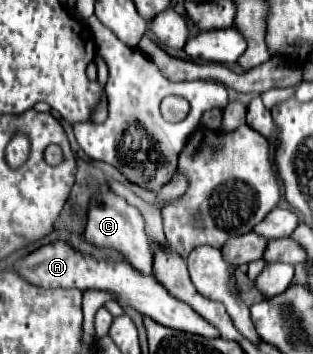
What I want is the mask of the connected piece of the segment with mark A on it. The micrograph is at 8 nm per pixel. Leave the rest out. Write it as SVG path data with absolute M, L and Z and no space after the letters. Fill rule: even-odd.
M54 242L50 246L38 248L36 252L28 254L26 258L22 258L16 264L16 272L20 276L24 276L28 282L32 282L36 286L44 286L44 288L78 288L78 290L94 288L94 290L106 290L106 292L116 294L120 304L134 306L140 314L154 318L162 326L182 330L182 332L188 332L188 334L198 334L198 336L204 336L204 338L218 338L220 336L218 328L212 326L210 322L206 322L200 314L196 314L186 302L170 296L168 290L162 290L162 286L156 282L156 278L152 274L150 276L138 274L124 260L120 260L120 262L96 260L88 254L74 252L64 242Z

